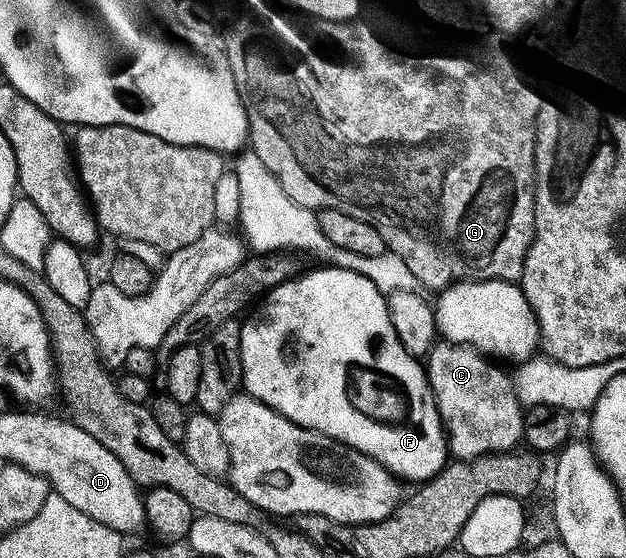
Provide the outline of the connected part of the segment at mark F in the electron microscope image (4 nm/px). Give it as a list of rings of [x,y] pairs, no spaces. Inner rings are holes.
[[[320,265],[317,271],[308,271],[297,274],[295,277],[278,284],[263,296],[260,308],[253,319],[244,319],[240,332],[242,333],[242,373],[244,374],[243,390],[262,401],[267,407],[273,407],[280,415],[285,415],[299,427],[311,431],[320,431],[331,439],[336,439],[355,451],[366,453],[374,461],[378,461],[387,471],[391,471],[397,479],[420,479],[427,481],[436,478],[439,471],[443,471],[450,459],[448,450],[448,436],[446,424],[440,413],[438,396],[433,388],[432,380],[425,364],[417,356],[410,354],[403,347],[398,333],[391,324],[391,315],[388,312],[388,300],[385,292],[379,291],[370,281],[370,277],[362,277],[362,273],[354,273],[350,269],[342,269],[329,265]]]

